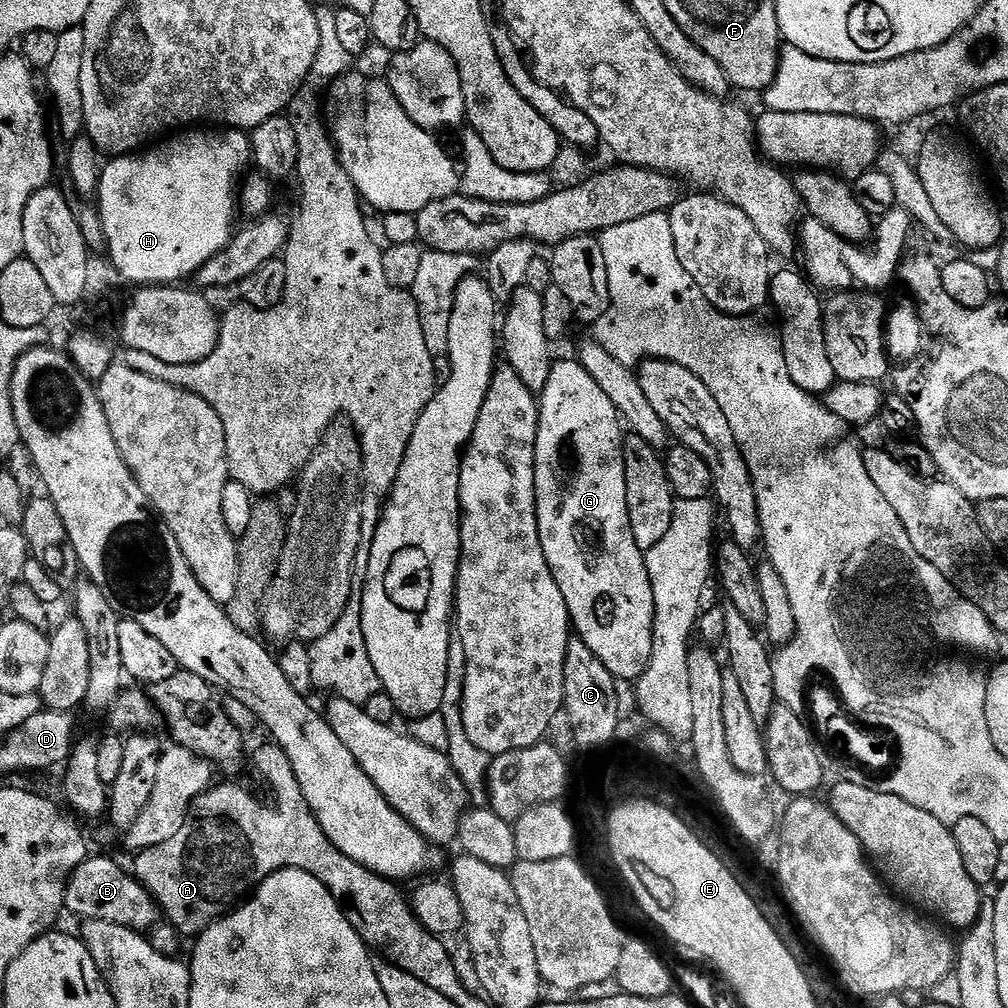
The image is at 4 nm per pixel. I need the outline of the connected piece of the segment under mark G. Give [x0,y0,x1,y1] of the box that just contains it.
[536,359,654,682]

